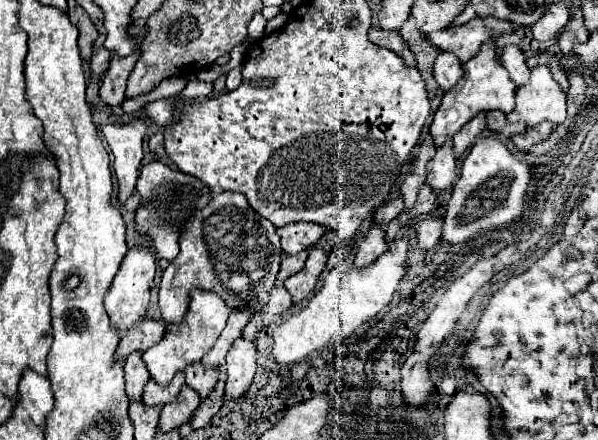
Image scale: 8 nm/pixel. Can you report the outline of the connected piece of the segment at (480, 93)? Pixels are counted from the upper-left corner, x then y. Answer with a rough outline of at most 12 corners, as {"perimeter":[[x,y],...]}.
{"perimeter":[[493,39],[463,63],[429,131],[435,147],[479,111],[515,107]]}

